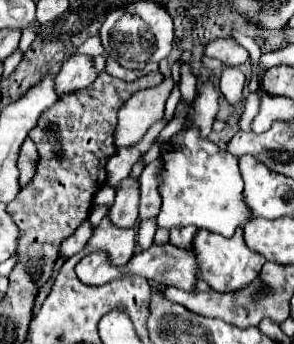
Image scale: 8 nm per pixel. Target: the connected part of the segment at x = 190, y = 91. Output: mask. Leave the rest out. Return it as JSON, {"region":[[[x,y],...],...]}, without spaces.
{"region":[[[180,62],[180,92],[182,92],[182,102],[190,105],[196,94],[196,76],[192,74],[186,62]]]}

